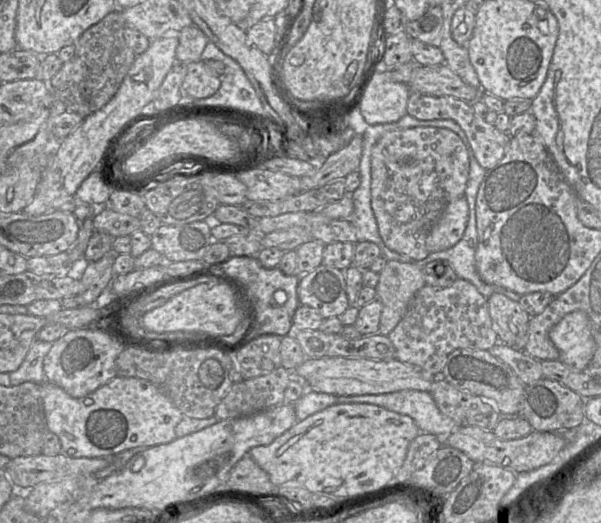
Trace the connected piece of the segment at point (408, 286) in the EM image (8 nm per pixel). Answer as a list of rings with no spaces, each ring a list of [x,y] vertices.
[[[387,261],[379,272],[379,280],[375,286],[376,298],[382,304],[378,332],[387,336],[402,319],[415,293],[425,285],[421,268],[413,262]]]

